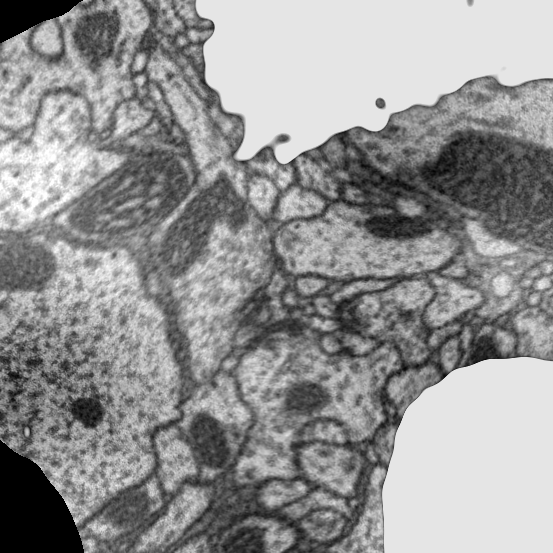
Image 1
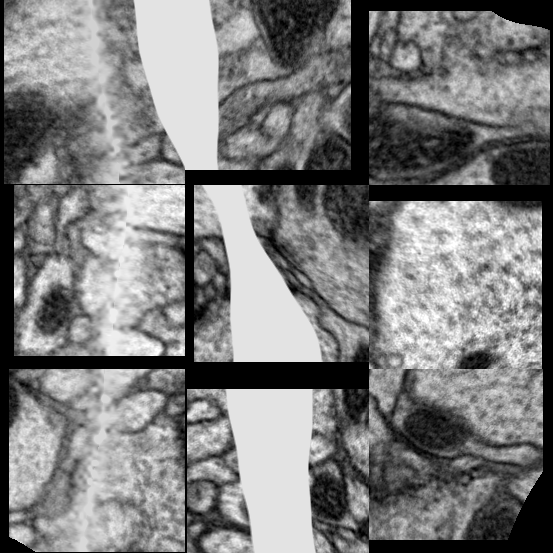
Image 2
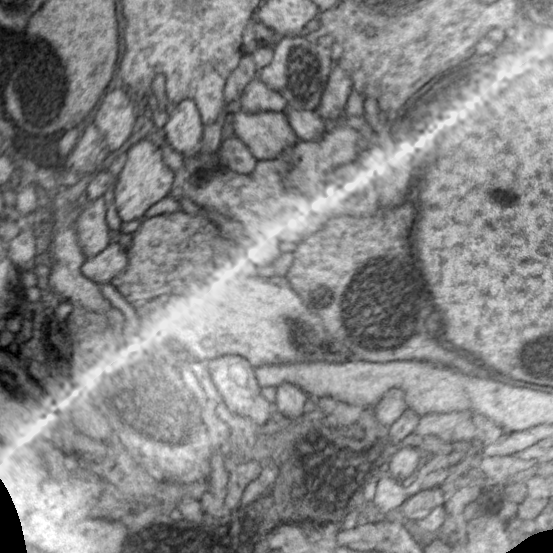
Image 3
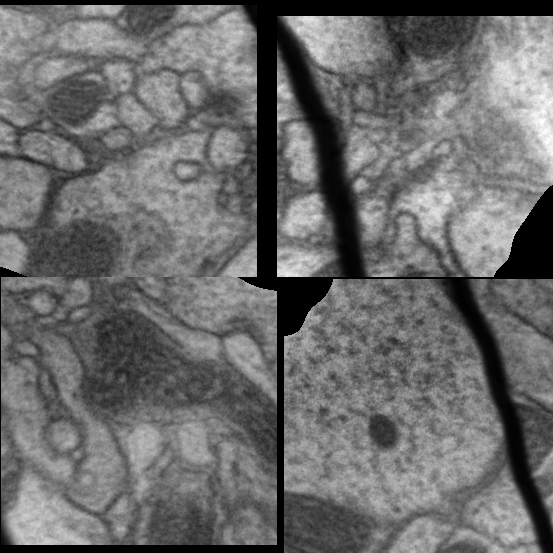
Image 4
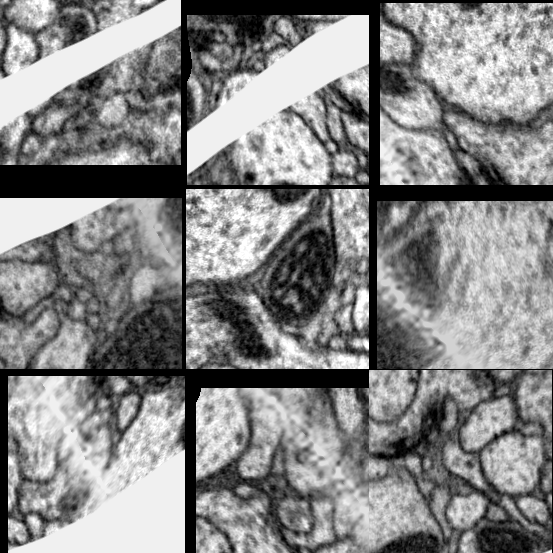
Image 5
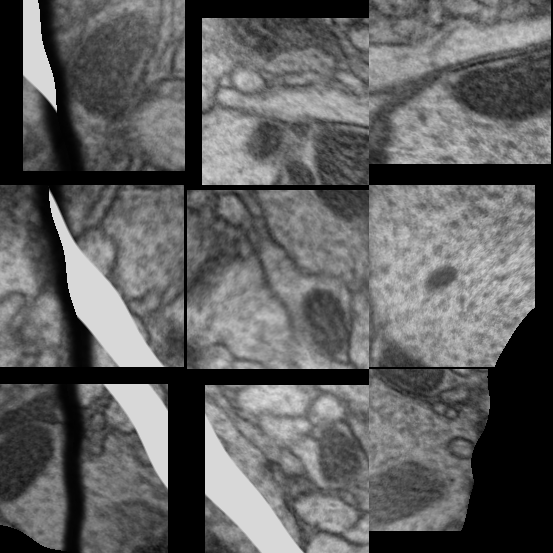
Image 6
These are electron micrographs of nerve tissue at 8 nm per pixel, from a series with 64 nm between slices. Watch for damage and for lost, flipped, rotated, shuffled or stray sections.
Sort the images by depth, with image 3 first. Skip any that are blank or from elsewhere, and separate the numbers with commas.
3, 6, 4, 2, 1, 5

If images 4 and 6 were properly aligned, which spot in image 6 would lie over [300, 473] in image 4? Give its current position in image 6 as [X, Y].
[444, 361]

